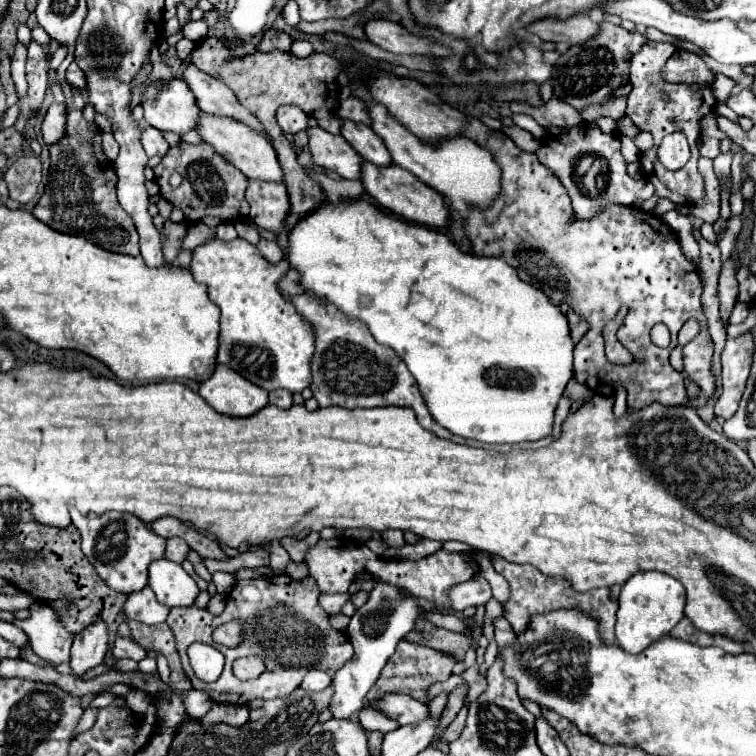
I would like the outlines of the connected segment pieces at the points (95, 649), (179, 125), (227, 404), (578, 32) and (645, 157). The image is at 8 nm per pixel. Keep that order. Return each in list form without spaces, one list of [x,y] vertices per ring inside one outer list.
[[[96,622],[84,628],[74,636],[72,644],[72,660],[70,668],[74,676],[84,676],[88,670],[100,666],[104,662],[104,654],[108,648],[108,630],[104,622]]]
[[[170,80],[168,86],[162,92],[156,92],[154,86],[148,86],[146,94],[144,94],[144,120],[146,124],[158,128],[160,132],[176,132],[176,134],[186,134],[190,130],[194,130],[198,126],[198,118],[200,118],[200,108],[196,106],[196,98],[190,90],[190,86],[186,86],[184,80]]]
[[[220,364],[214,374],[200,384],[200,396],[216,412],[226,416],[250,416],[268,404],[266,390]]]
[[[574,14],[572,18],[558,20],[558,18],[544,18],[528,26],[528,32],[536,34],[544,42],[568,42],[568,44],[582,44],[594,34],[598,34],[598,24],[588,18],[588,14]]]
[[[656,150],[642,152],[640,156],[642,176],[654,184],[658,198],[668,198],[676,204],[692,204],[704,196],[704,182],[698,172],[698,154],[692,154],[682,170],[666,170],[658,158]]]

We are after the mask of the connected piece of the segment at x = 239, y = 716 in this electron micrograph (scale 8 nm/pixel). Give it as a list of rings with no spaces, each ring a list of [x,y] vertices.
[[[214,704],[212,710],[200,718],[200,726],[212,726],[212,724],[244,726],[244,722],[248,722],[248,708],[238,704]]]

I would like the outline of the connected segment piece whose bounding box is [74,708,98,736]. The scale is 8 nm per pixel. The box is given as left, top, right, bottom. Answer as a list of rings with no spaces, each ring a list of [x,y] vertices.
[[[84,708],[84,714],[82,714],[82,718],[80,718],[80,726],[76,726],[76,734],[74,734],[74,736],[90,730],[90,726],[92,726],[94,720],[96,720],[96,712],[98,712],[96,708]]]

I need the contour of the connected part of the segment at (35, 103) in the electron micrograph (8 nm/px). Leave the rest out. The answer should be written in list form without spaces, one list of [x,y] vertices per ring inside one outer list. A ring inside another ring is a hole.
[[[32,42],[26,60],[26,80],[28,80],[28,106],[32,112],[40,110],[44,92],[48,88],[48,60],[40,44]]]

